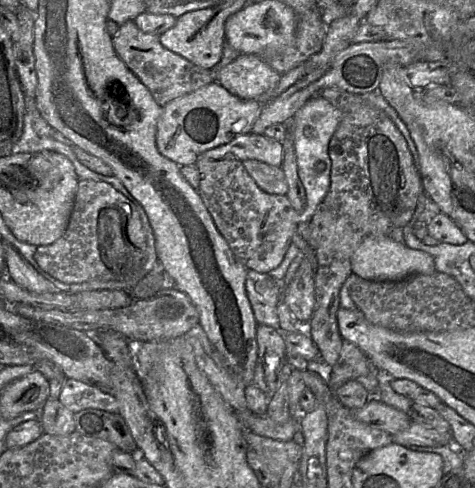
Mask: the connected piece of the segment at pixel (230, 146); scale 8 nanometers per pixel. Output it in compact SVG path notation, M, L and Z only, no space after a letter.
M241 134L231 141L205 151L201 156L212 160L236 159L239 161L254 159L273 166L281 166L283 146L280 141L264 134Z

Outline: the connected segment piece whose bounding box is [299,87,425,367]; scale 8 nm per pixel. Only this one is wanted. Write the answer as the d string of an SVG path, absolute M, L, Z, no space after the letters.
M335 87L324 88L320 94L341 111L342 119L329 143L329 191L308 224L299 222L299 229L316 258L315 309L306 330L318 348L318 357L332 367L340 357L344 341L338 327L337 311L340 307L341 287L352 270L354 252L367 236L387 236L395 228L405 228L425 192L419 167L414 162L407 140L385 110L368 104L364 94L355 94Z

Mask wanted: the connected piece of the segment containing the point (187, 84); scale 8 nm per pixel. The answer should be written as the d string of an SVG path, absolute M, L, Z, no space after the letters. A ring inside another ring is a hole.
M134 20L120 25L115 35L112 36L112 42L117 55L149 89L162 107L180 96L217 82L216 74L211 69L202 68L168 50L161 44L159 35L141 31Z

